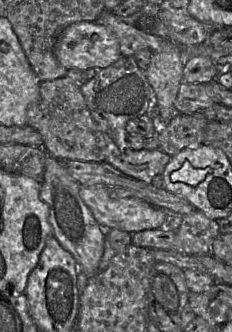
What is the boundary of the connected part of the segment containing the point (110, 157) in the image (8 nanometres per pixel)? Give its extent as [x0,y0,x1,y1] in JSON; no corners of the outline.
[80,56,172,183]

